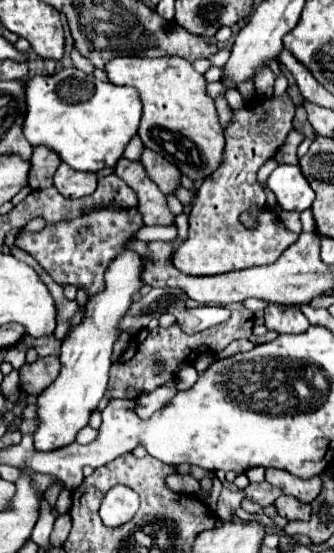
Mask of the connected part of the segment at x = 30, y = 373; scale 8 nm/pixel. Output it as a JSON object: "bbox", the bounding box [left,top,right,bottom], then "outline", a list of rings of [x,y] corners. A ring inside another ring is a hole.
{"bbox":[20,357,60,393],"outline":[[[38,357],[32,365],[24,363],[20,367],[20,387],[26,389],[26,393],[42,393],[56,377],[60,371],[60,361],[58,357]]]}

